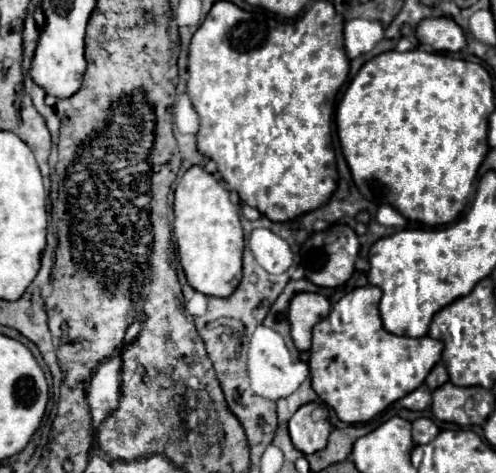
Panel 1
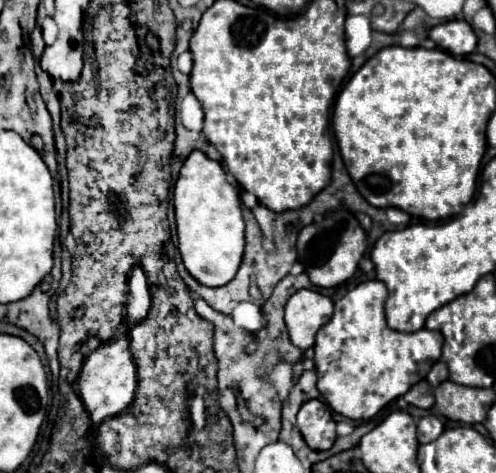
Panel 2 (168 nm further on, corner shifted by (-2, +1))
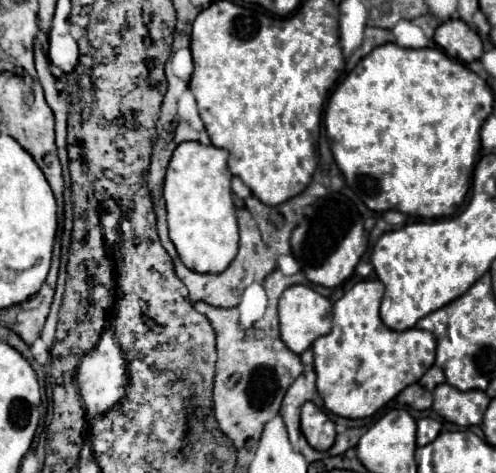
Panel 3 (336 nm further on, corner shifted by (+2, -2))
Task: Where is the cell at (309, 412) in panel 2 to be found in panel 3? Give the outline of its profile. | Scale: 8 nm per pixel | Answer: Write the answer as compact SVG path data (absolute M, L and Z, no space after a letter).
M305 403L301 409L301 431L307 443L317 451L327 451L335 441L333 421L313 403Z

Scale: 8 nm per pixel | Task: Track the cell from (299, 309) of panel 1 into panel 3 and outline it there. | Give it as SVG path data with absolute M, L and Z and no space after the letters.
M307 285L289 287L279 299L279 329L283 343L297 355L307 351L313 341L331 331L331 303Z

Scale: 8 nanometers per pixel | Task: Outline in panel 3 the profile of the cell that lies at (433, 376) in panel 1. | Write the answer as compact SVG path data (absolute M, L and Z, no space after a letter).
M433 365L421 379L419 379L419 383L425 387L425 389L429 389L429 391L433 391L435 389L435 385L439 385L439 383L445 383L445 373L443 373L443 369L441 367L437 367L437 365Z

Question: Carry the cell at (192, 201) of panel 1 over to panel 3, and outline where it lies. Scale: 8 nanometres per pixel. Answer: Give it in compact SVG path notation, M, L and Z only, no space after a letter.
M195 141L181 143L167 167L163 195L167 201L169 237L183 265L197 273L223 273L235 259L239 247L227 151Z

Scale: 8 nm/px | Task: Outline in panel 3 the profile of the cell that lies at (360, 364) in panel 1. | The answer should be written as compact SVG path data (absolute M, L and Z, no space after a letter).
M379 279L359 281L355 283L335 305L333 305L333 329L331 333L319 337L313 343L315 353L315 373L317 373L317 391L323 399L323 405L347 419L363 419L377 413L385 403L389 403L397 393L401 393L407 385L417 383L423 373L435 363L435 337L423 329L407 329L407 331L391 331L383 325L379 317L383 283Z

